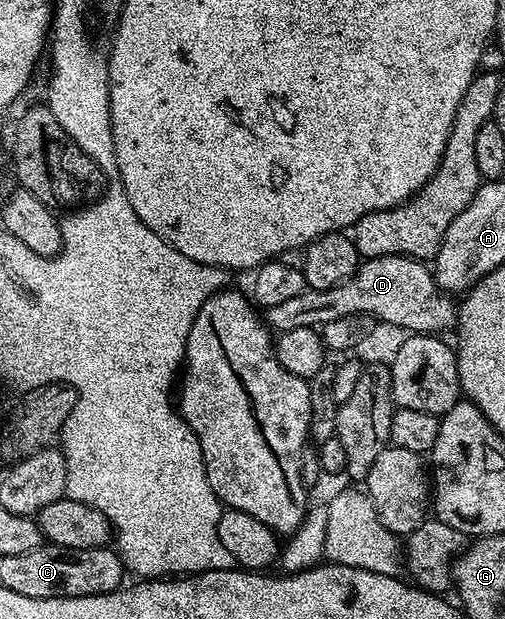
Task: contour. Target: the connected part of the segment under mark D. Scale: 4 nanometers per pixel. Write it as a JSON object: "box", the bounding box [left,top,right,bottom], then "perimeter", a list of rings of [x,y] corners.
{"box":[263,255,457,333],"perimeter":[[[384,255],[374,259],[365,259],[358,262],[357,271],[347,281],[335,285],[331,289],[307,289],[298,293],[288,301],[279,305],[271,305],[264,312],[263,318],[274,332],[280,333],[287,329],[300,327],[317,327],[327,321],[335,321],[335,317],[344,315],[371,315],[374,320],[390,323],[393,327],[402,327],[405,333],[445,333],[457,321],[457,307],[452,303],[450,296],[442,292],[433,280],[433,272],[422,260],[413,259],[409,255]]]}

